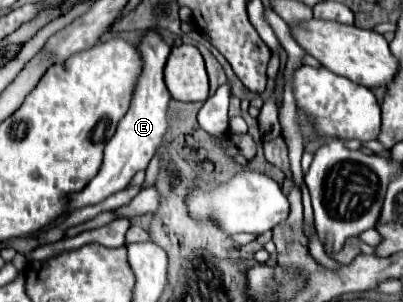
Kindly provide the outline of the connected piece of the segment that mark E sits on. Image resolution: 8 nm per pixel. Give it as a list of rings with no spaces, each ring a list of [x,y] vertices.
[[[148,31],[140,43],[140,53],[144,57],[144,71],[142,77],[136,85],[136,93],[132,97],[132,105],[128,109],[128,113],[120,119],[118,129],[114,133],[114,137],[106,143],[104,149],[104,163],[98,171],[98,175],[78,193],[72,193],[66,201],[66,211],[72,213],[76,209],[88,207],[88,205],[96,205],[100,201],[104,201],[106,197],[126,189],[132,181],[132,177],[146,169],[150,159],[154,157],[158,145],[162,143],[166,131],[168,131],[168,111],[170,111],[170,103],[172,103],[172,95],[164,83],[164,65],[168,61],[170,55],[170,45],[166,45],[158,33]]]

